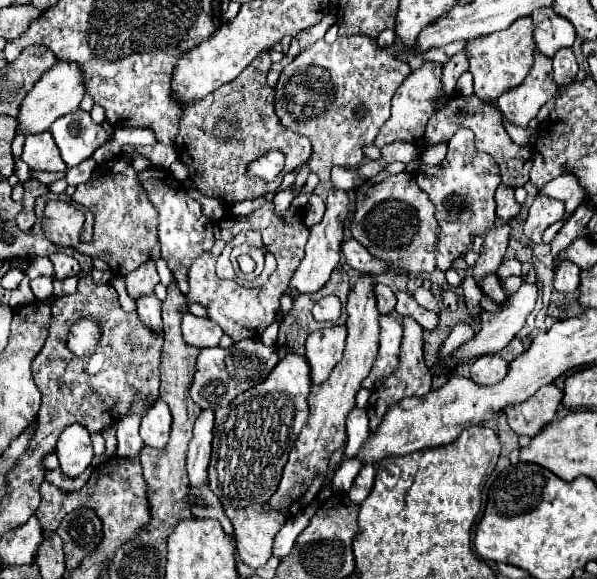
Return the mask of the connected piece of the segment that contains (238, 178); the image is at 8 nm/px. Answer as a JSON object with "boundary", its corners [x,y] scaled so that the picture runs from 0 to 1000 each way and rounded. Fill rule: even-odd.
{"boundary":[[[449,88],[436,92],[422,112],[402,126],[402,133],[372,147],[335,178],[315,185],[302,202],[291,247],[298,275],[315,288],[318,313],[338,337],[375,347],[379,354],[459,333],[469,323],[472,306],[503,288],[523,264],[516,237],[476,223],[462,202],[459,154],[446,143],[452,109]],[[452,257],[466,257],[479,268],[469,306],[462,306],[456,316],[415,306],[415,282],[422,282],[429,271],[442,271],[442,264]]]}

